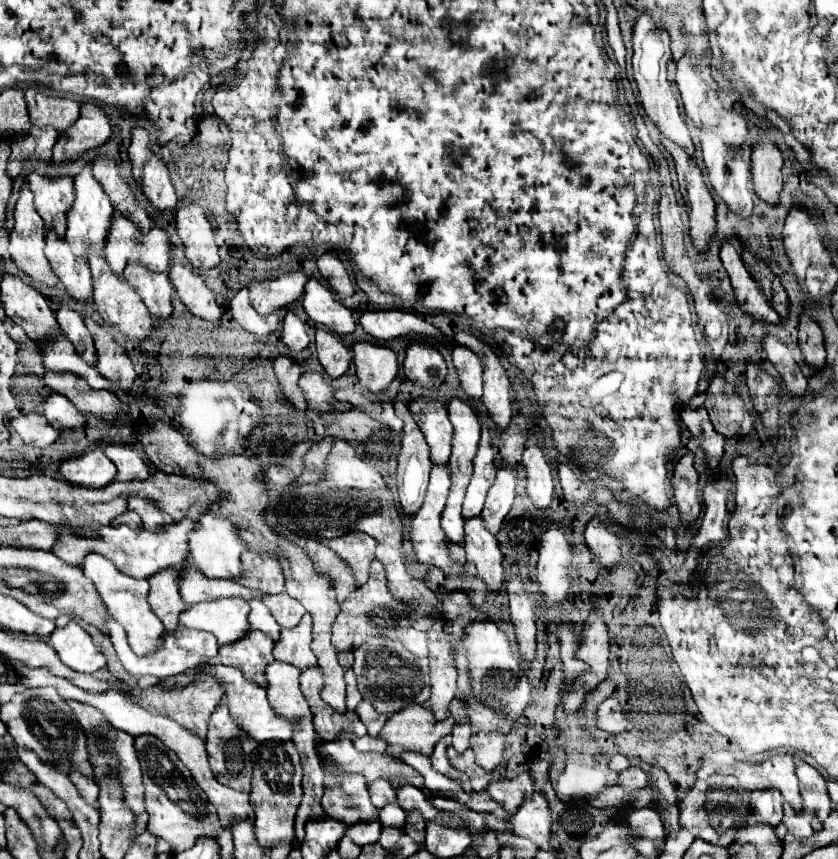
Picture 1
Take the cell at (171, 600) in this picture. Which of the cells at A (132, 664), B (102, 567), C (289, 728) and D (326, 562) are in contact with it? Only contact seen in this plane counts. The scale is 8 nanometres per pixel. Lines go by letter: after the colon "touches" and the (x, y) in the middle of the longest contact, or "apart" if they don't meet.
A: touches (175, 629)
B: touches (150, 605)
C: apart
D: apart

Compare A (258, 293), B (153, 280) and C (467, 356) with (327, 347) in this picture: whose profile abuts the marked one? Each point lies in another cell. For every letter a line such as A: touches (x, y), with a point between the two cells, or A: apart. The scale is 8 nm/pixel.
A: apart
B: apart
C: apart

